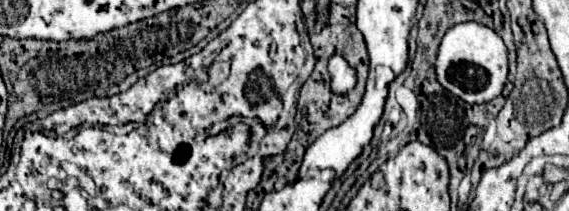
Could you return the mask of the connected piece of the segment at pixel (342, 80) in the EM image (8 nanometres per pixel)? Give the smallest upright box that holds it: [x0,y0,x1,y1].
[328,55,357,94]

